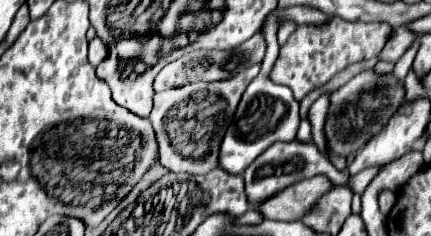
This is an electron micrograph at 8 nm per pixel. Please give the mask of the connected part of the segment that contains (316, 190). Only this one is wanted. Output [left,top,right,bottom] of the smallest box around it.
[253,176,333,220]

